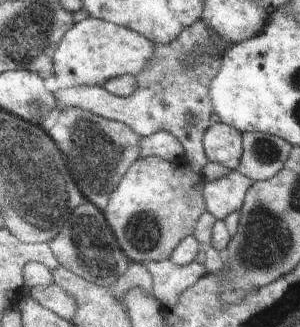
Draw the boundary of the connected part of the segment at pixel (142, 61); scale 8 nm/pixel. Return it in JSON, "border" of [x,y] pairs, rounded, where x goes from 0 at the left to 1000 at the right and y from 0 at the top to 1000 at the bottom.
{"border":[[[287,55],[253,67],[240,89],[227,89],[173,168],[180,229],[150,245],[160,278],[237,266],[313,266],[347,260],[347,248],[443,229],[460,235],[473,211],[513,174],[513,131],[473,113],[467,101],[400,83],[387,73],[333,64],[320,55]]]}

